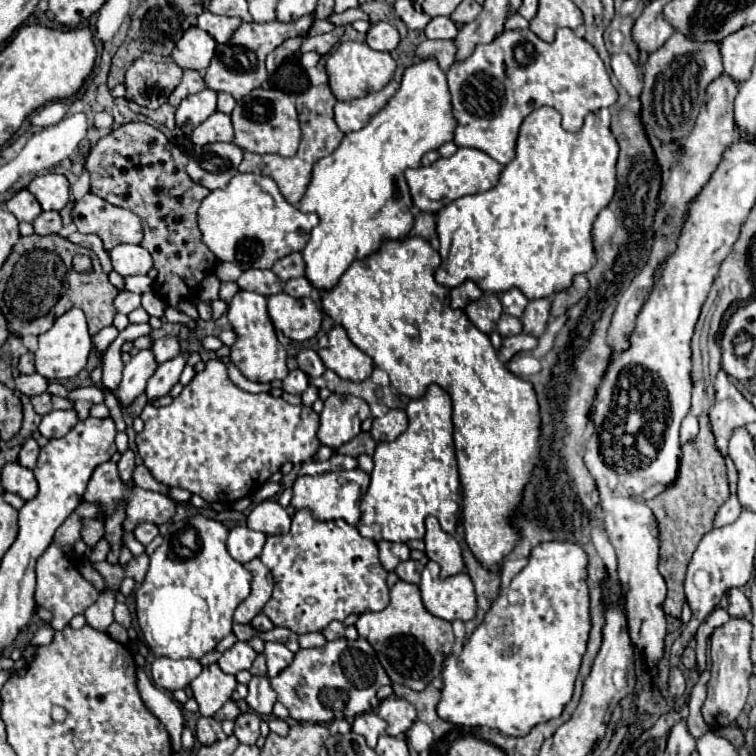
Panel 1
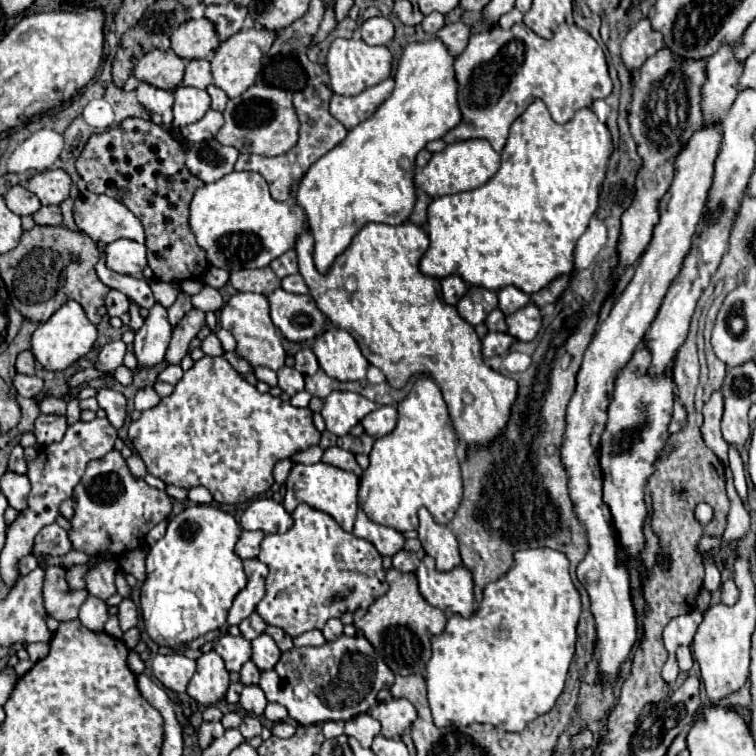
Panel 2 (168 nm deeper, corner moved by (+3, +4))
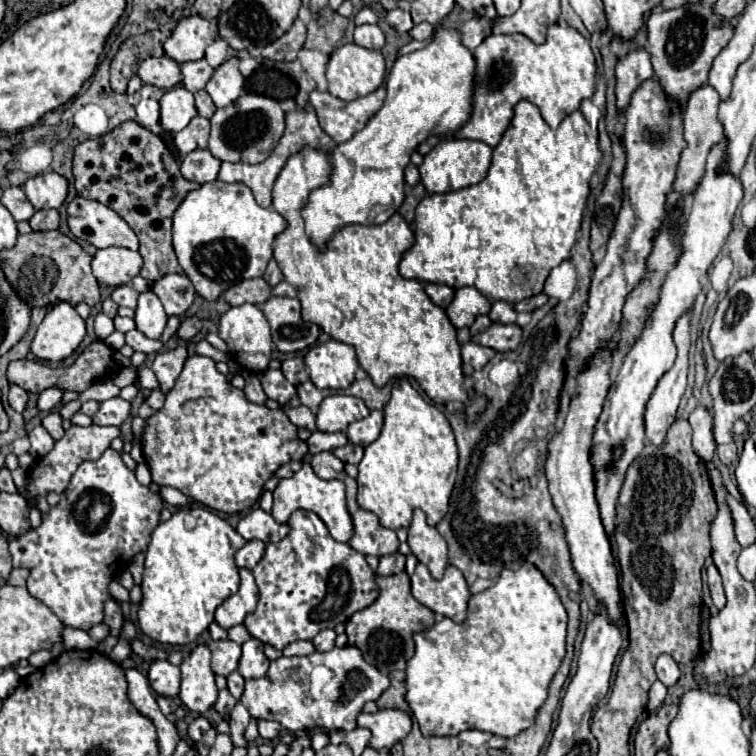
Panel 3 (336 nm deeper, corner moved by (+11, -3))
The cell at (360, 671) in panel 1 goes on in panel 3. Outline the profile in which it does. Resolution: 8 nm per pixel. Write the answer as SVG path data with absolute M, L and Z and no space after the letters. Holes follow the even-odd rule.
M344 646L328 652L312 652L310 656L282 656L270 662L264 678L246 680L240 702L246 706L250 716L276 720L282 728L294 734L302 730L348 732L356 728L356 716L362 712L362 706L370 700L378 700L388 684L388 676L372 668L356 646ZM320 670L326 670L328 676L320 674Z

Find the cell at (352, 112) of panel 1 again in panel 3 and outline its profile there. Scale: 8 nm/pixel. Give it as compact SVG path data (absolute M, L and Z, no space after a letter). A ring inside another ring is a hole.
M380 86L372 94L364 98L356 98L352 102L342 102L340 98L328 92L312 92L310 104L316 110L320 128L336 142L342 144L350 140L356 132L360 132L366 122L382 108L386 98L386 88Z

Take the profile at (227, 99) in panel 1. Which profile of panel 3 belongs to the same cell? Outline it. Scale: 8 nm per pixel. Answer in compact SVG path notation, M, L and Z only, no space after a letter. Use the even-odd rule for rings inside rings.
M198 90L198 92L194 92L194 100L196 100L198 116L202 116L202 118L210 118L212 112L216 110L216 106L214 106L214 102L212 102L212 98L208 96L206 90Z

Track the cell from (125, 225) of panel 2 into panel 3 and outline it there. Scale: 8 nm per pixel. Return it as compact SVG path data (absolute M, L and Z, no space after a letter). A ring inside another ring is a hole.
M76 196L68 204L68 226L76 238L82 238L96 248L124 246L138 250L134 230L114 210L98 200Z

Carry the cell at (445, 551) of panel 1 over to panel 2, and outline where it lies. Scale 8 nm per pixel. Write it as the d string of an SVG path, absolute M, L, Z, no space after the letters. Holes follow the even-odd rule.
M428 509L418 511L420 527L418 527L418 539L424 547L424 551L434 557L438 571L450 571L458 565L462 565L458 543L454 533L446 525L438 525L434 517L428 513Z

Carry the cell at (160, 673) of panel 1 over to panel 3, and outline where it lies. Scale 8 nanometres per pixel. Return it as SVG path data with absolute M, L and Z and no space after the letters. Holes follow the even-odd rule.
M168 660L152 662L150 672L148 672L148 680L150 680L150 686L160 696L174 698L180 692L180 668L170 664Z

